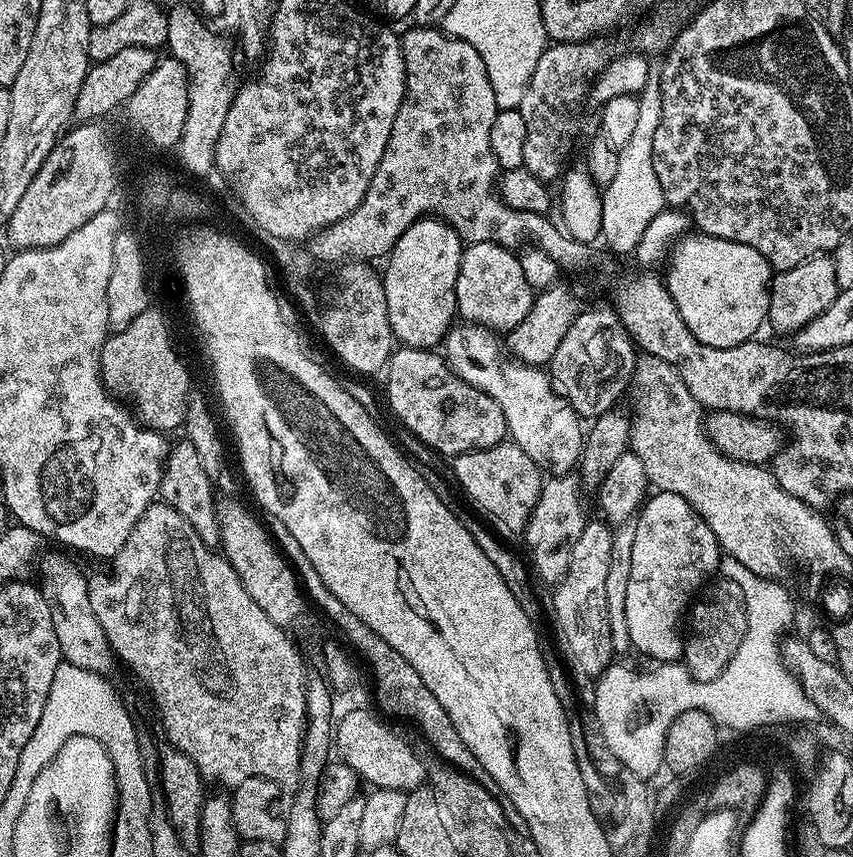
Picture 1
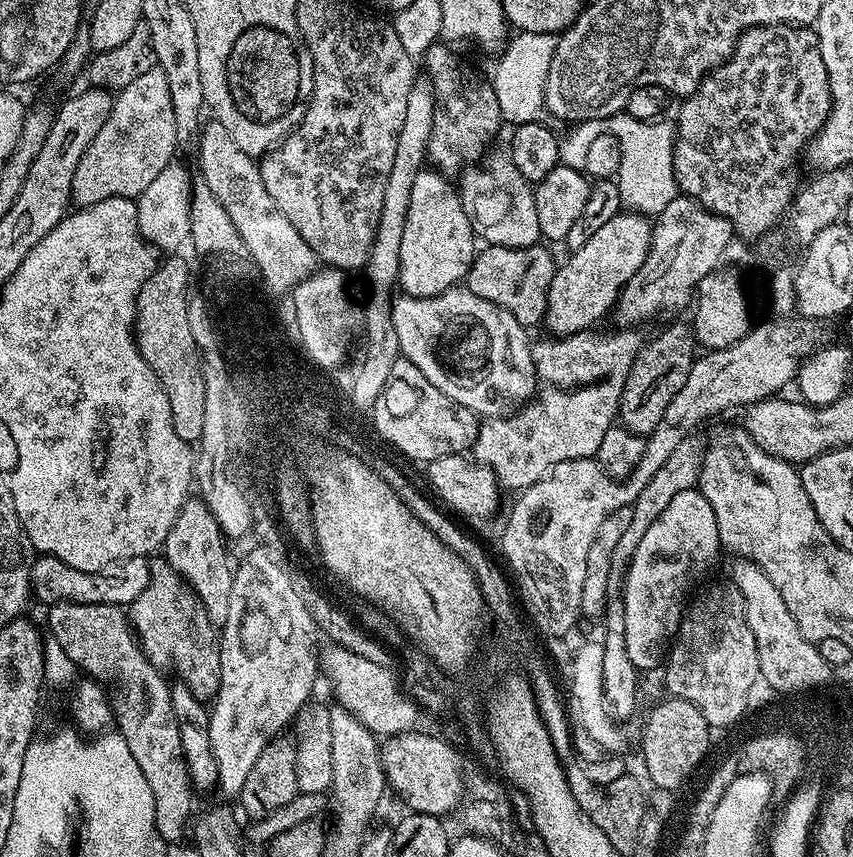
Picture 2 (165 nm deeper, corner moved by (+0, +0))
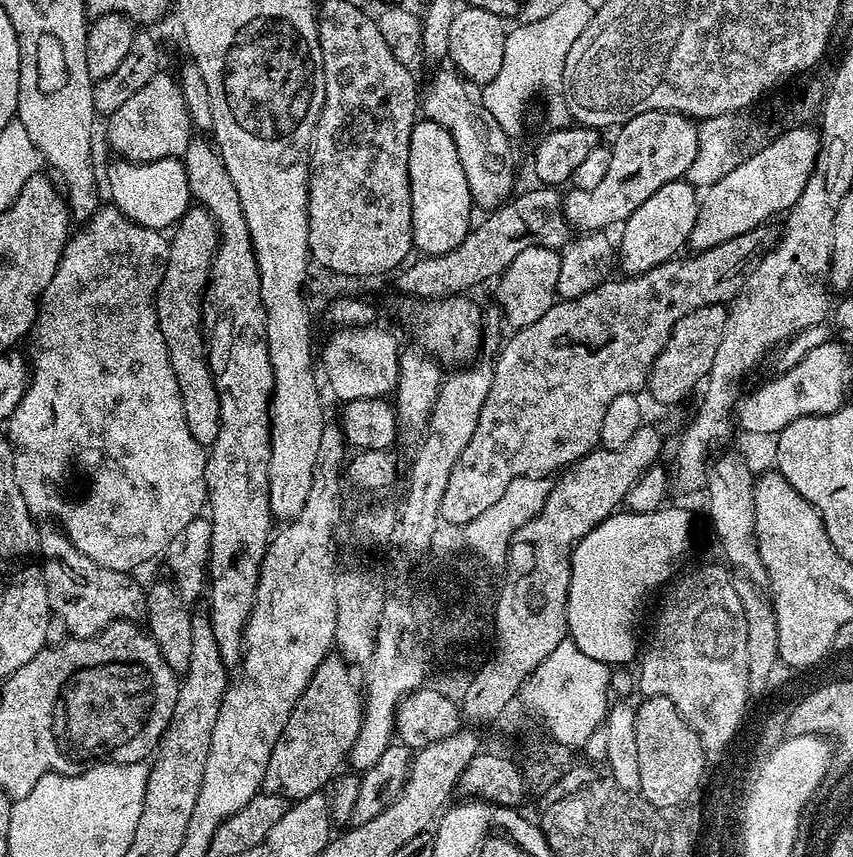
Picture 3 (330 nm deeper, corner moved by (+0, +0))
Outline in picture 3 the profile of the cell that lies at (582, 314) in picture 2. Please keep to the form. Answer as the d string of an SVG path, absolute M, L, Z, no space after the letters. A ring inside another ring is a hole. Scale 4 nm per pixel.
M687 179L666 182L666 186L654 190L654 194L650 194L622 225L624 233L620 236L620 244L618 240L619 267L624 267L625 273L635 274L673 259L679 253L676 251L688 244L699 209L700 196Z

